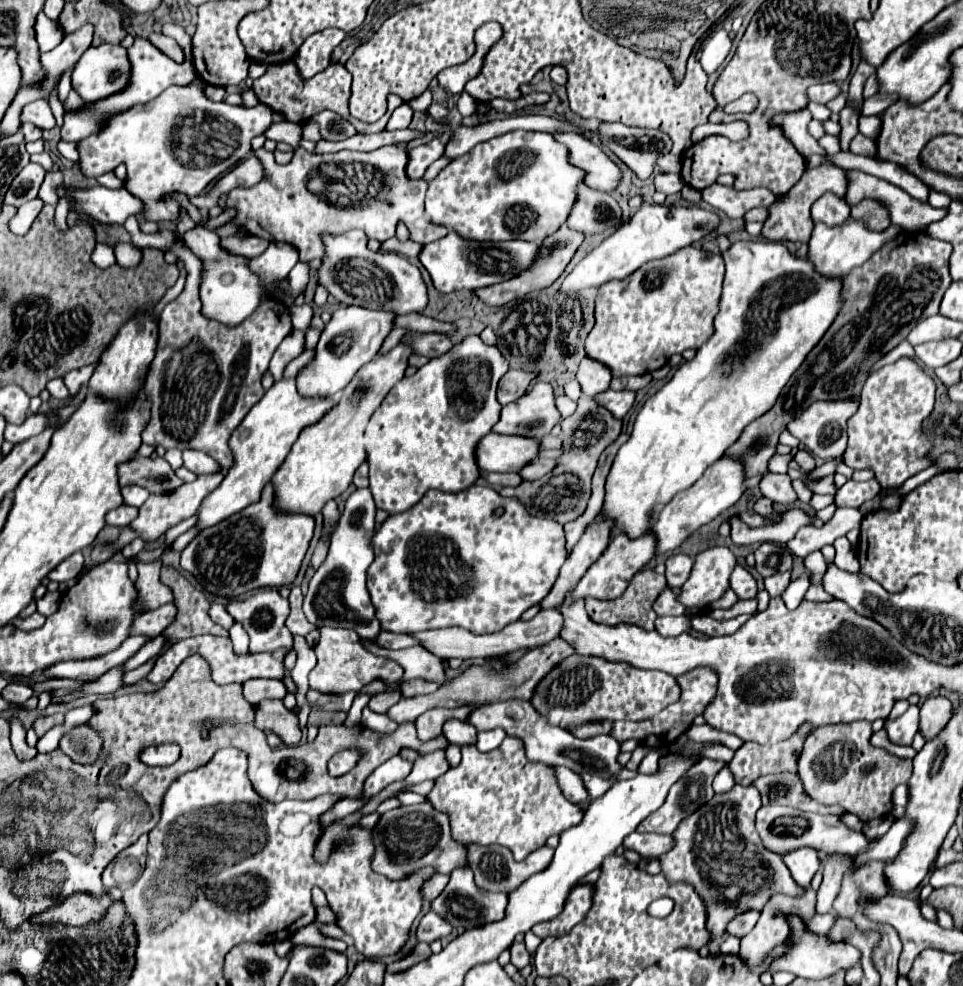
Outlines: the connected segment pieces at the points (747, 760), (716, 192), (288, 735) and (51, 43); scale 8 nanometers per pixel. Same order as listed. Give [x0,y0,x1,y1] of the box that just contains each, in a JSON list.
[[732,726,812,786],[702,184,776,218],[256,700,300,744],[34,12,62,52]]

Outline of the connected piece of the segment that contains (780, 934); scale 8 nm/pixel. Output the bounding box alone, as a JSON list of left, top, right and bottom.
[740,888,816,962]

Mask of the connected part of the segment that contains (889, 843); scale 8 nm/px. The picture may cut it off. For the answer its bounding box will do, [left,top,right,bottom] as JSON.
[856,818,910,866]

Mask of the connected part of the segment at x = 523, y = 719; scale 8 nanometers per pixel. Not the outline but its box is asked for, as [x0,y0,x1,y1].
[468,700,624,780]

